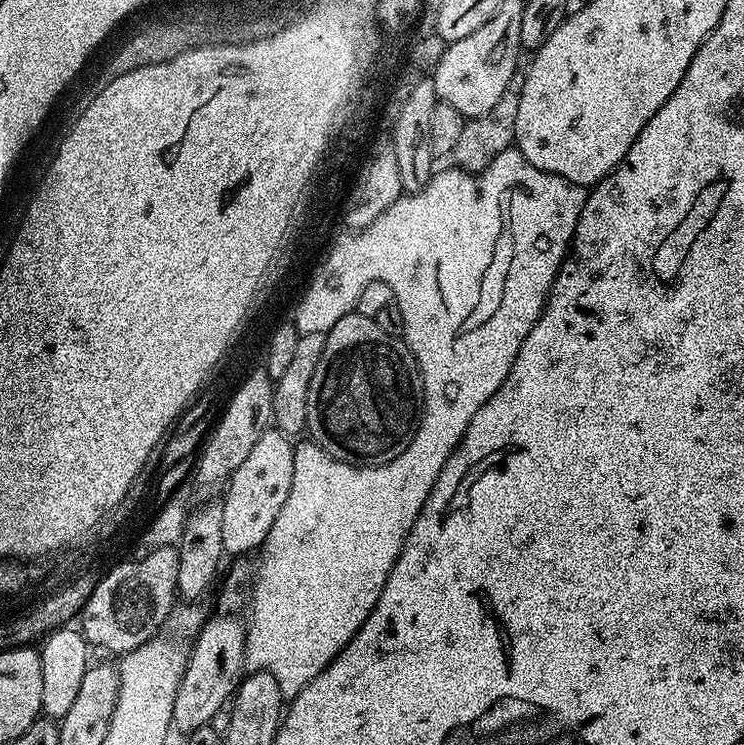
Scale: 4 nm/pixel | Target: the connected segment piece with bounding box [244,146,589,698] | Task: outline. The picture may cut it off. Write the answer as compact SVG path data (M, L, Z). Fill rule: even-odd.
M513 146L507 148L506 150L502 150L502 154L498 154L498 158L494 158L494 162L490 162L490 166L486 166L486 170L482 170L481 172L475 174L462 172L455 166L448 166L448 169L446 169L445 172L437 171L422 191L401 195L400 199L396 200L394 204L382 213L380 217L376 218L374 222L360 231L353 231L351 234L344 234L346 236L342 237L341 240L337 242L336 248L327 249L326 255L332 259L332 268L328 267L324 263L319 265L320 269L324 271L324 284L361 284L362 286L366 286L366 282L368 280L377 280L378 282L386 282L386 286L390 286L394 306L402 314L402 322L404 323L402 329L403 343L406 345L408 351L411 352L415 367L418 369L418 380L422 385L422 411L420 414L420 423L416 425L414 438L410 438L410 446L406 446L406 450L402 454L398 454L398 458L394 458L390 462L379 464L373 468L359 468L353 464L347 464L341 460L335 460L330 453L326 450L322 450L319 444L315 442L307 442L308 444L304 444L302 446L299 445L299 447L296 448L296 457L294 458L294 482L290 482L290 494L286 494L286 506L282 506L282 510L278 514L278 518L274 518L274 526L270 526L270 534L266 539L264 539L264 543L258 552L258 555L260 555L260 565L258 565L257 568L254 568L254 579L250 584L250 589L252 588L252 596L250 592L250 599L246 604L246 631L244 634L245 665L252 670L259 670L274 674L274 682L278 682L278 690L282 690L284 697L291 698L293 696L297 696L297 694L300 693L300 691L302 691L302 689L305 688L311 680L318 678L318 674L322 674L322 670L326 670L326 666L329 662L331 662L331 660L334 659L335 656L337 656L339 652L351 642L354 638L354 634L358 634L358 630L362 626L362 622L366 622L366 618L370 614L370 610L374 610L374 606L380 597L382 586L386 586L386 578L390 574L390 570L394 566L394 562L398 558L398 554L402 550L402 546L406 542L406 538L410 534L410 530L414 526L414 522L418 518L418 514L422 510L422 506L426 502L426 498L430 494L430 490L438 478L438 474L442 474L442 466L446 466L446 458L450 458L450 454L455 450L458 446L458 442L466 434L466 426L470 426L470 422L474 418L474 414L478 414L478 410L482 410L484 403L486 403L486 401L489 400L498 390L498 386L502 386L502 382L506 378L506 374L510 374L510 366L514 362L514 358L518 354L518 350L522 346L522 342L526 338L526 334L530 334L530 330L538 322L540 311L542 311L545 302L548 300L548 291L552 289L552 283L554 282L554 278L560 269L560 263L564 261L565 256L568 254L568 250L572 242L572 235L578 226L578 218L582 214L582 206L586 202L588 194L589 189L583 184L575 184L566 178L562 178L558 174L550 174L549 172L543 172L534 166L530 166L530 162L526 162L524 155Z

